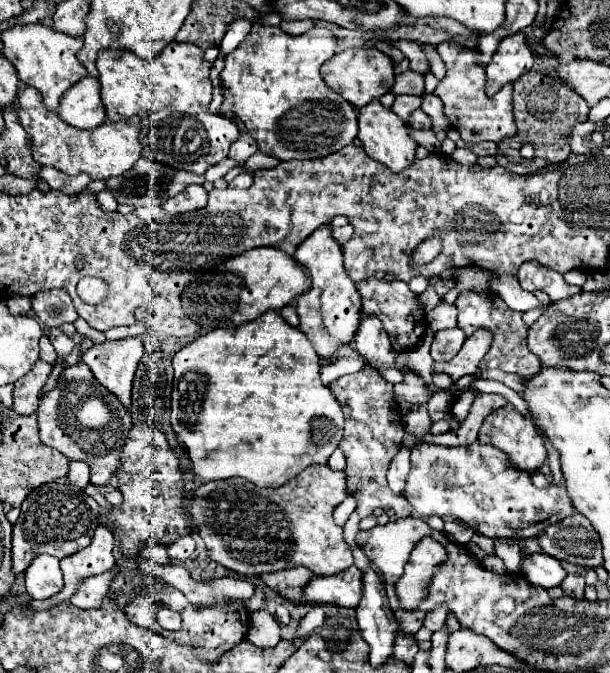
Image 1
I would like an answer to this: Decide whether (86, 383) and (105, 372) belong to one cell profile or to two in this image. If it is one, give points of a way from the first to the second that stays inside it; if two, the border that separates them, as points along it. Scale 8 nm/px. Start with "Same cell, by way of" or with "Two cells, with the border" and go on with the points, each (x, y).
Two cells, with the border (81, 360), (88, 365), (92, 374), (98, 379), (98, 382), (129, 409)

